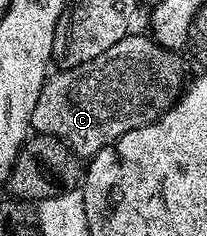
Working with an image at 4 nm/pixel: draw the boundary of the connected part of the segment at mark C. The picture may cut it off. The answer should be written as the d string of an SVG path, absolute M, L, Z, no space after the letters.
M127 35L119 39L115 47L107 47L103 55L79 67L54 72L41 88L41 94L35 103L32 128L42 137L55 137L58 141L64 141L78 158L88 159L133 129L158 121L183 92L178 54L158 45L152 36L133 36Z

